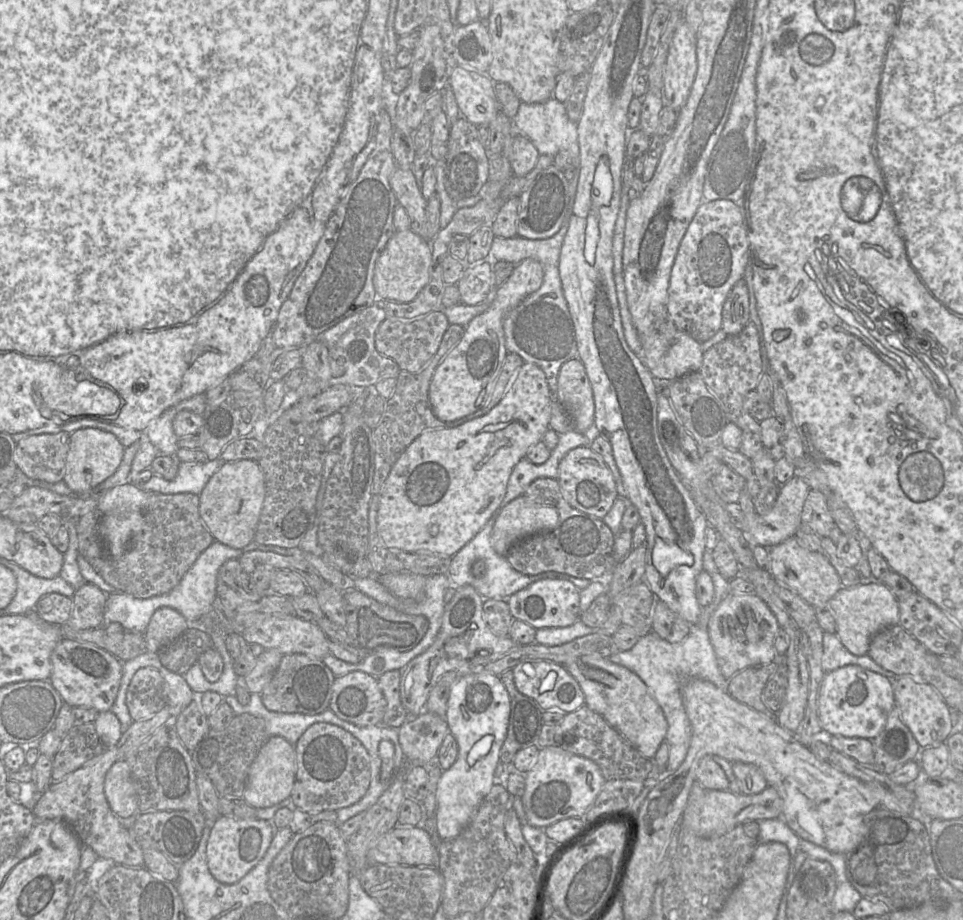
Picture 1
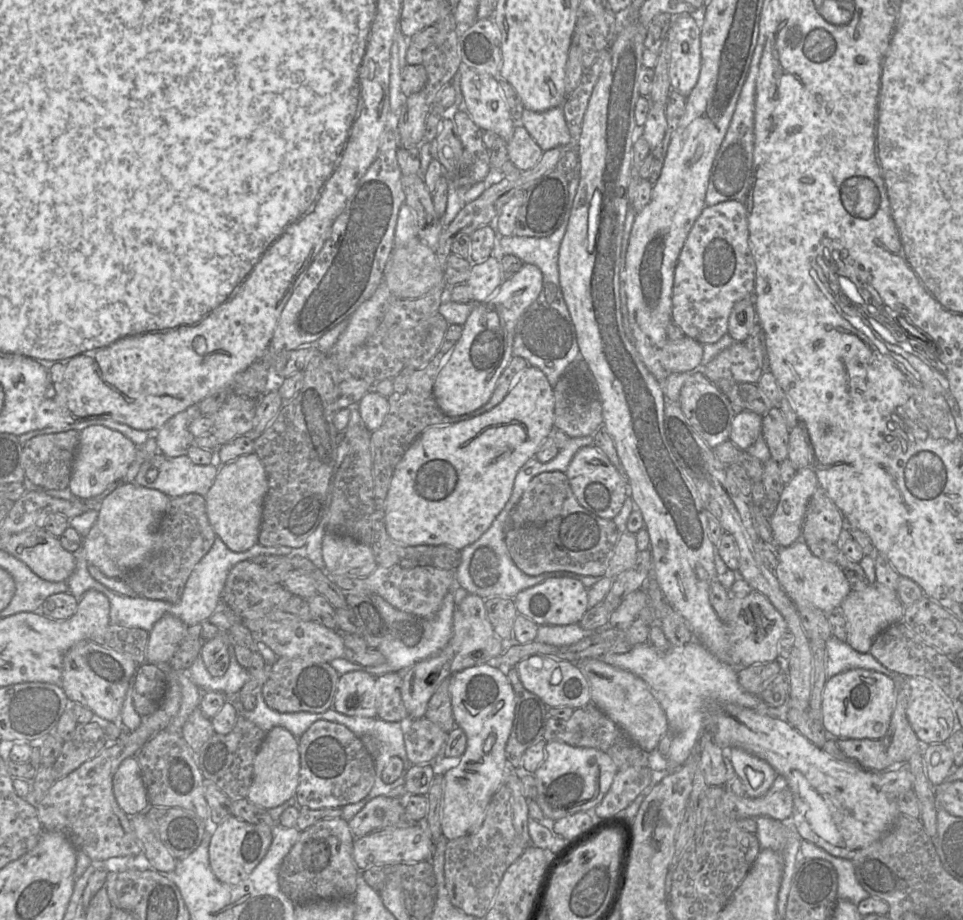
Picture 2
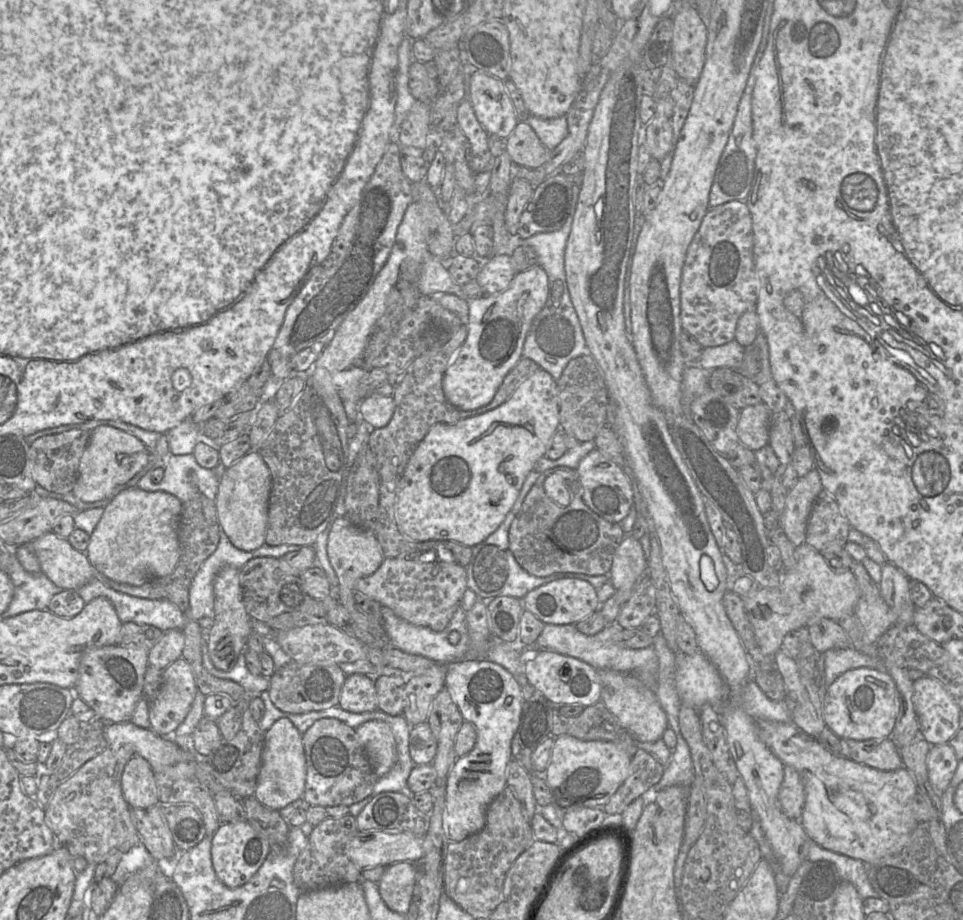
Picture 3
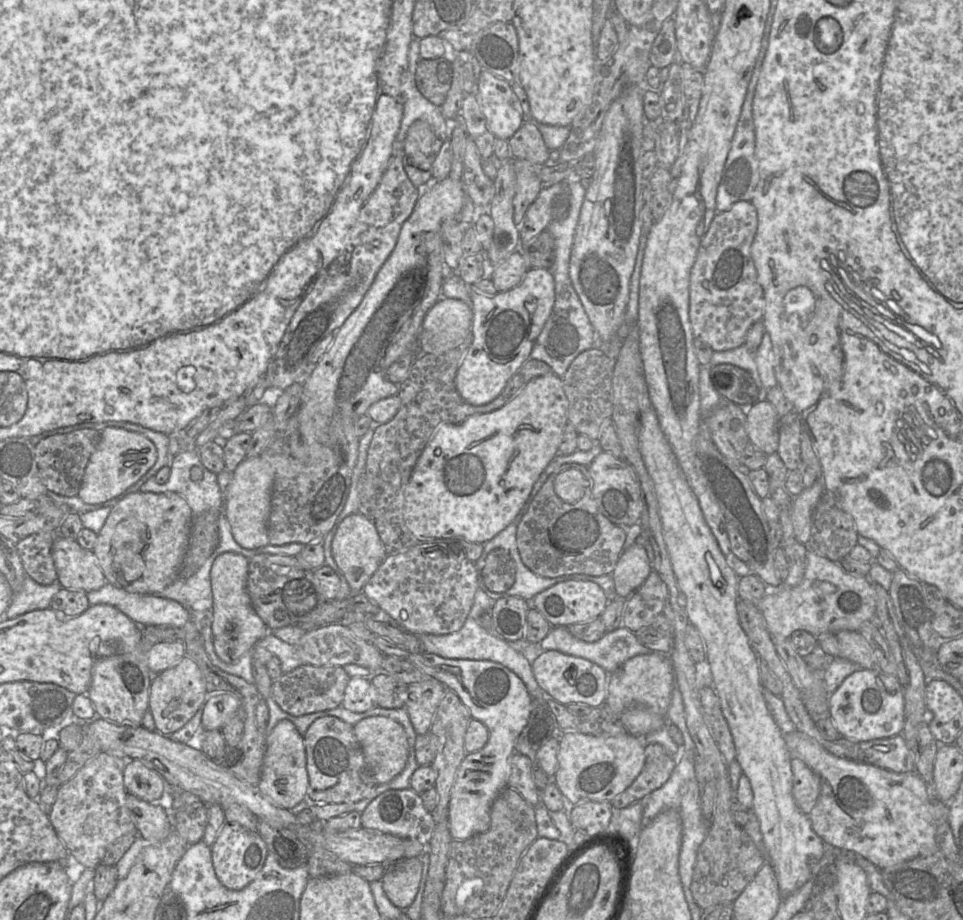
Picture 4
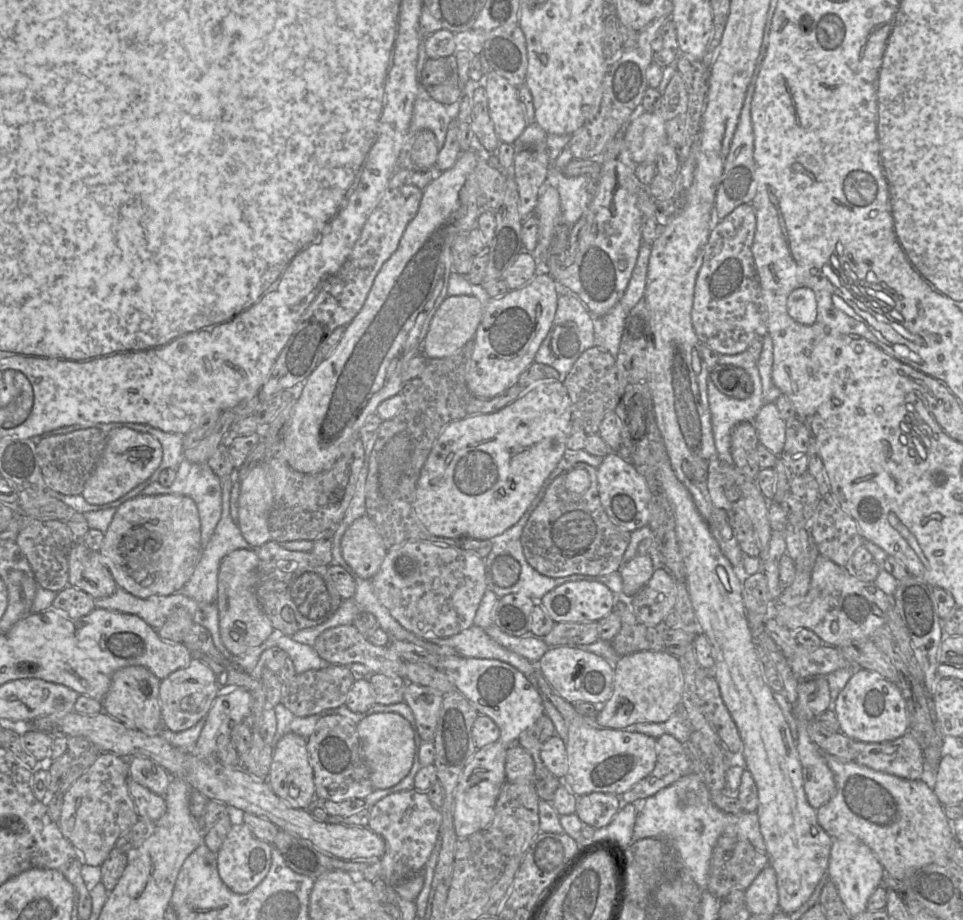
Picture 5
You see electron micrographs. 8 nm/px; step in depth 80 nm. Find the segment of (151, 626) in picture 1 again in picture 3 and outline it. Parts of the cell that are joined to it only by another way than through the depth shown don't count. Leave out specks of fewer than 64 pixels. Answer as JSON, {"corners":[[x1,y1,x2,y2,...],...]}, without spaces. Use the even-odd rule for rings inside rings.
{"corners":[[176,629,164,631,158,642,149,650,148,665,164,670,172,662,182,657,183,647,182,631]]}

